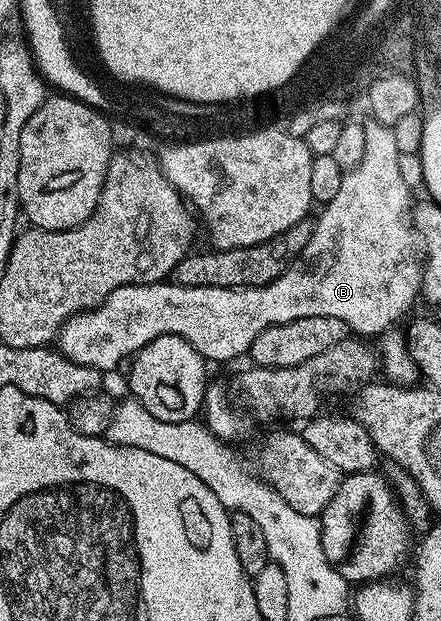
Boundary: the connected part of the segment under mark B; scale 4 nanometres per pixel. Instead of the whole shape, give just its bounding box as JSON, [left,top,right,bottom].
[56,119,422,371]

